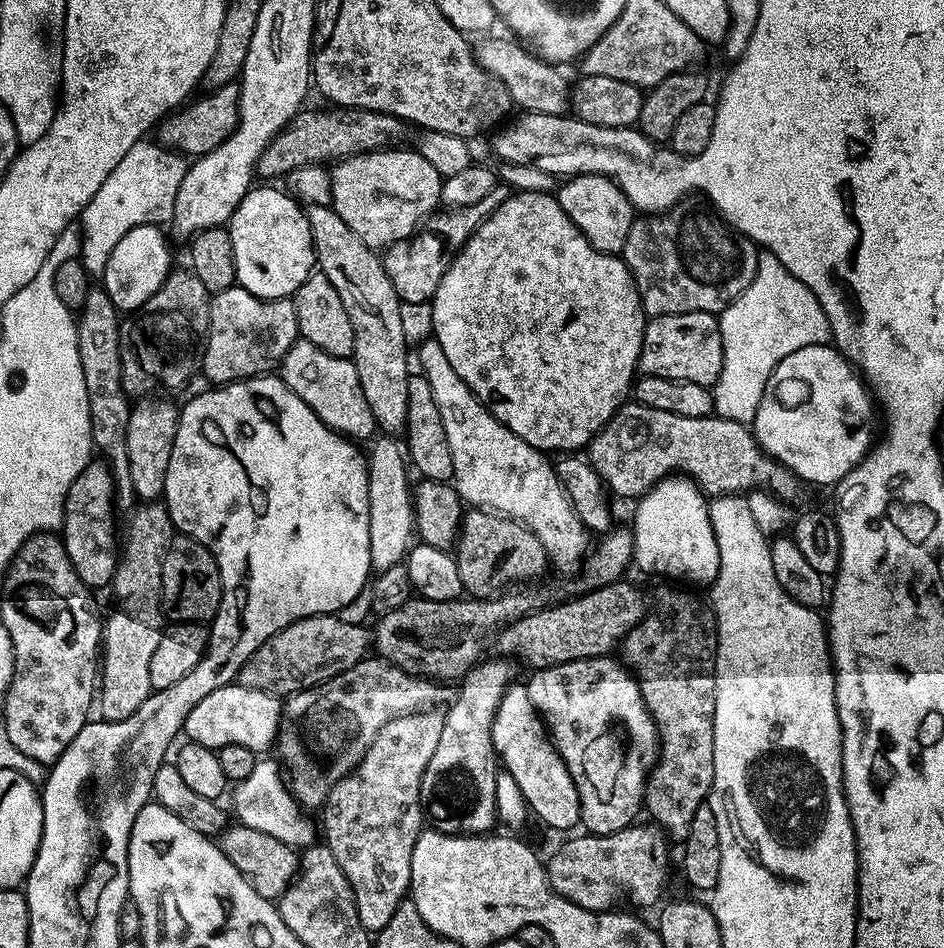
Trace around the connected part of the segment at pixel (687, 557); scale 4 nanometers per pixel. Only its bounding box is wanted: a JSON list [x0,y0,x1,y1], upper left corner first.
[630,474,720,586]

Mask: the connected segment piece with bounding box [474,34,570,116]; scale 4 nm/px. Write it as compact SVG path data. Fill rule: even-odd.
M495 34L489 35L487 38L489 40L484 40L479 45L478 43L475 45L474 51L476 53L476 61L481 64L481 66L490 74L494 74L494 78L498 78L498 82L502 82L502 86L506 86L506 90L510 94L510 98L512 99L513 105L517 109L523 110L524 112L537 112L538 114L554 114L555 116L565 115L569 111L570 108L570 80L567 80L566 77L563 76L561 69L557 67L555 64L548 63L547 60L543 60L541 56L534 55L533 52L529 52L527 48L524 47L523 44L520 43L519 40L515 38L507 38L508 40L503 40L500 36L494 36Z

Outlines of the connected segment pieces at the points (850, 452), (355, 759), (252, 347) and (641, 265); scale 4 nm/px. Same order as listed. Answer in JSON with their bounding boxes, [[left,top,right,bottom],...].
[[750,344,878,486],[274,658,440,809],[202,286,298,386],[622,202,760,317]]

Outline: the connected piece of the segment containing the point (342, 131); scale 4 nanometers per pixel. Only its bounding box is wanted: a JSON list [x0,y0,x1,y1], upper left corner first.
[255,108,410,182]

